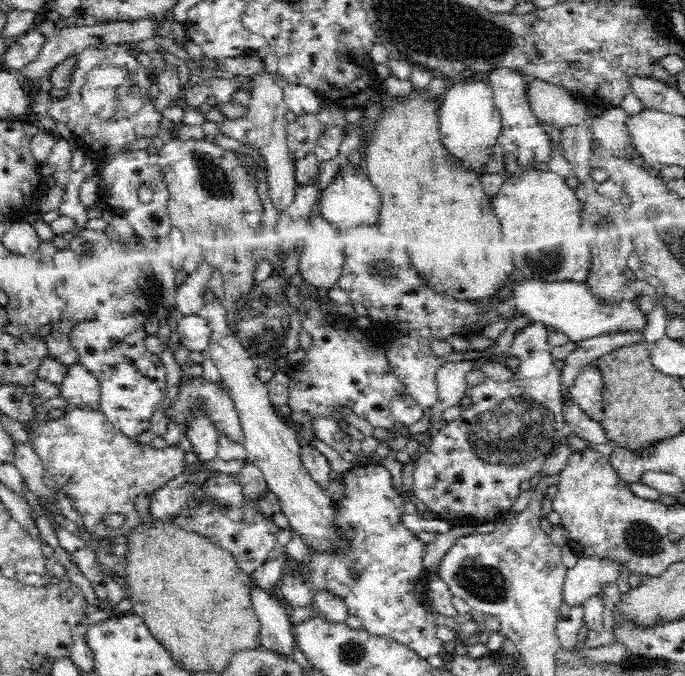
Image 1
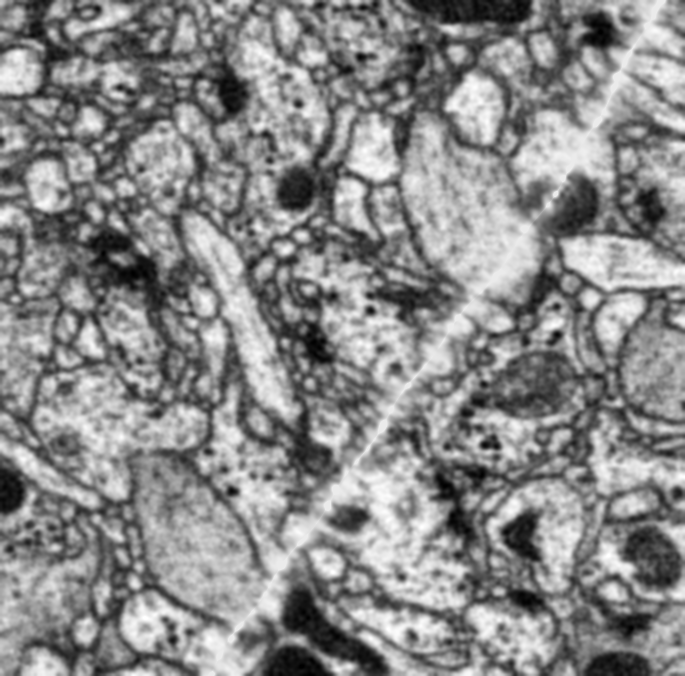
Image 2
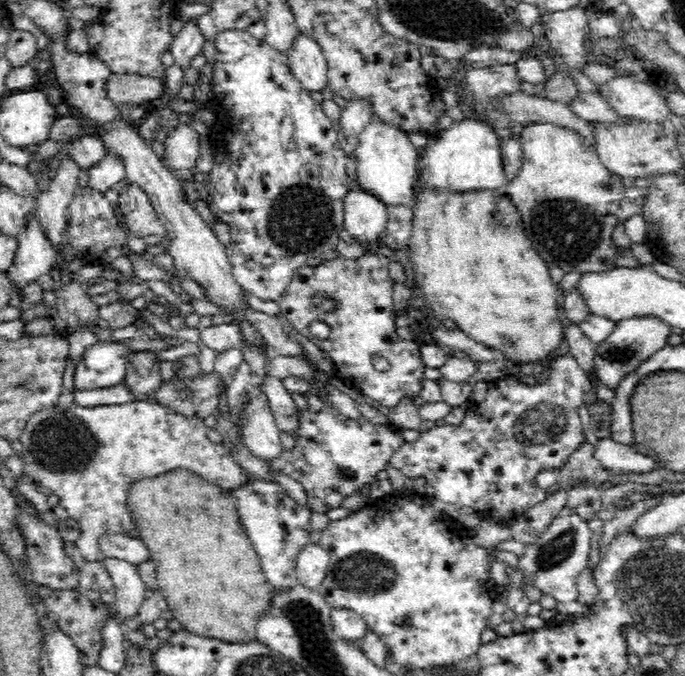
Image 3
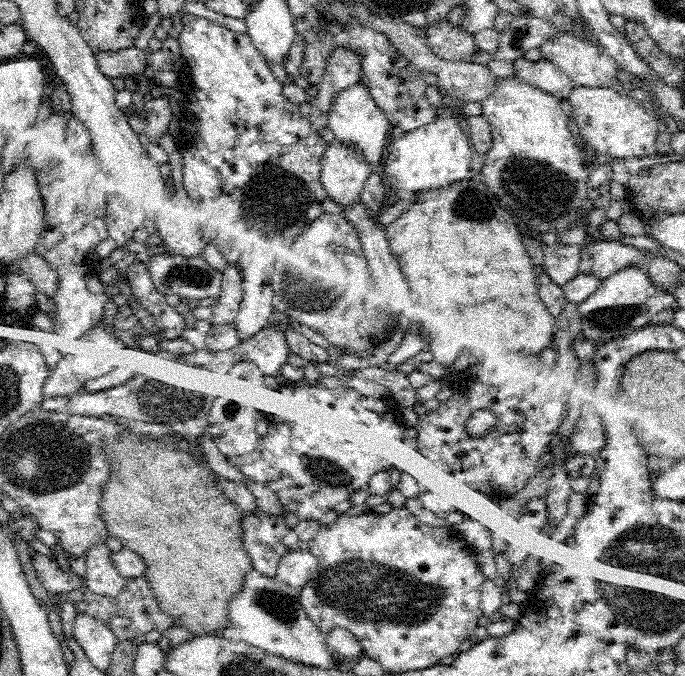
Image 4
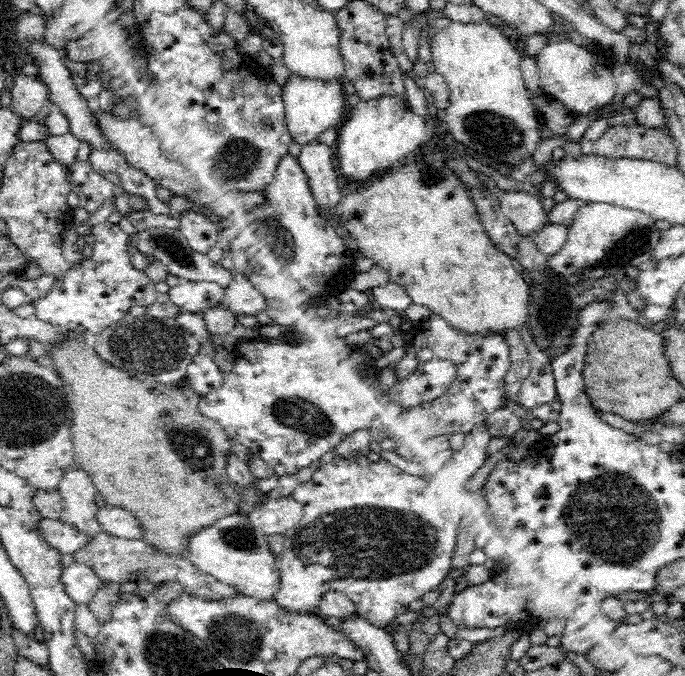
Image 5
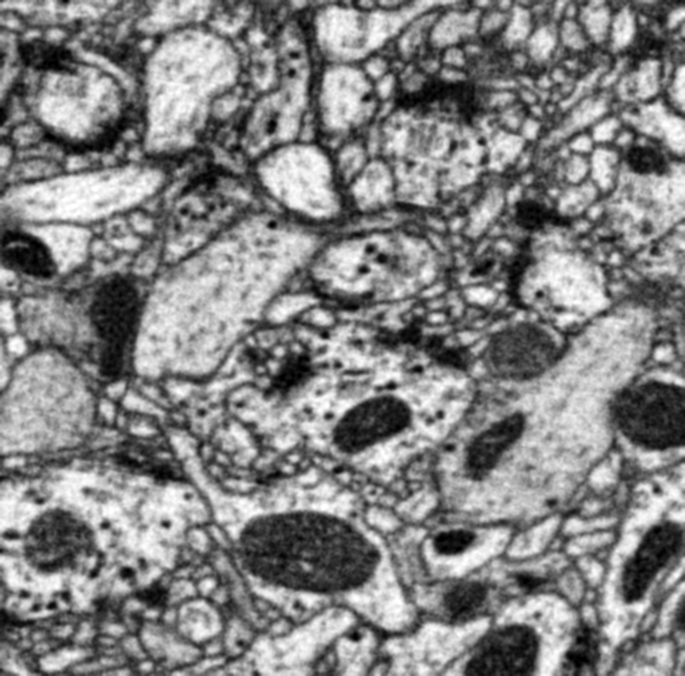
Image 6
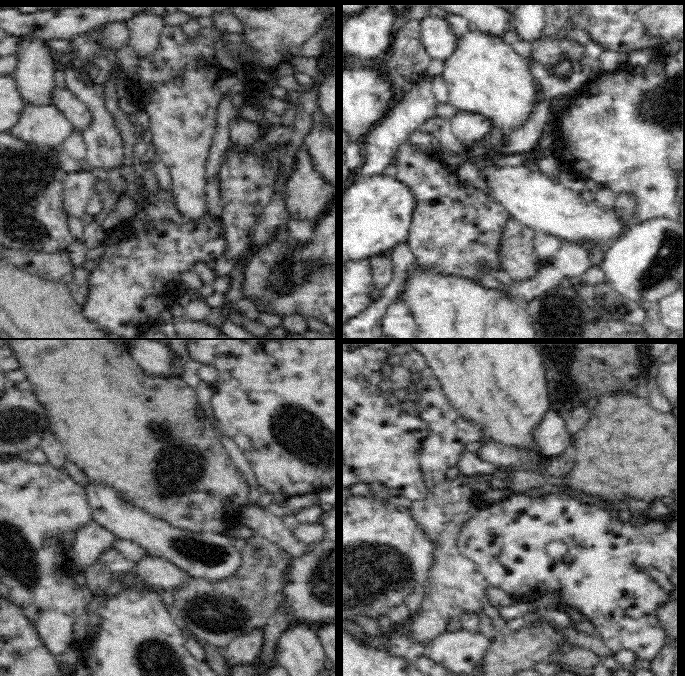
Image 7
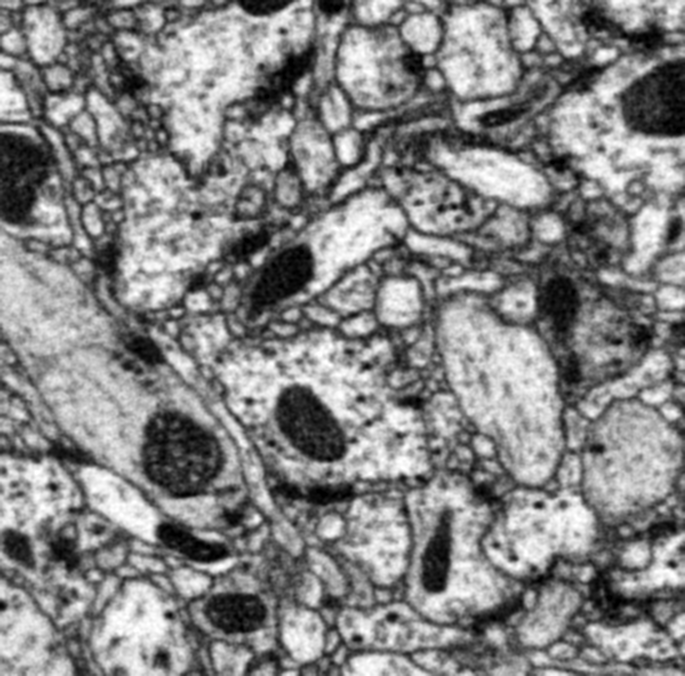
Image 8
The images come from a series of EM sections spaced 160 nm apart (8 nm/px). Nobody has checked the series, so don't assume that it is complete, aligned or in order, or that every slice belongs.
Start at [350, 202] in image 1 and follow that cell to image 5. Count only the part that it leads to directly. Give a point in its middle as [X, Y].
[310, 35]

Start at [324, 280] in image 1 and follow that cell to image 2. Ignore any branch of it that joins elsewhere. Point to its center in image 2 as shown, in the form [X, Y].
[348, 201]

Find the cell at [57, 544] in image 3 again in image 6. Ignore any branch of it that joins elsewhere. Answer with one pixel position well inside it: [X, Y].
[589, 543]

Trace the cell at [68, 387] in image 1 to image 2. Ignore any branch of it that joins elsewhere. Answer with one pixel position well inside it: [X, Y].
[90, 344]

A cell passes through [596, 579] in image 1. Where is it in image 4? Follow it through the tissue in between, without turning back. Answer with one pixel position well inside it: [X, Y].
[678, 481]

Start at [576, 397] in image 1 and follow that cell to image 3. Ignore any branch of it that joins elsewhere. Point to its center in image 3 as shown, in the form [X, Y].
[634, 341]

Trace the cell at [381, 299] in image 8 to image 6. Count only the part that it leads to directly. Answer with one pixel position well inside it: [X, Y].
[286, 307]

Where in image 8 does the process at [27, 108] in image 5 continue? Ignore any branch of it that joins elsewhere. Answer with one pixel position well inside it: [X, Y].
[46, 37]

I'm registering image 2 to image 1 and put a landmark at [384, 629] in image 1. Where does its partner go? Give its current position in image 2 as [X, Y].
[410, 585]

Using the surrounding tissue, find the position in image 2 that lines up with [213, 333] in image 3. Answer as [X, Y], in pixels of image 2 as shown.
[200, 295]

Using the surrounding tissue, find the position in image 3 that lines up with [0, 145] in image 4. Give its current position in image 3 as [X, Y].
[11, 161]

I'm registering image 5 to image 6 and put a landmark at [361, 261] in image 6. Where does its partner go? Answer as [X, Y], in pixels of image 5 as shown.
[302, 242]

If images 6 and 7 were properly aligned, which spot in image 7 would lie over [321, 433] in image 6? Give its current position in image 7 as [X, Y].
[351, 456]

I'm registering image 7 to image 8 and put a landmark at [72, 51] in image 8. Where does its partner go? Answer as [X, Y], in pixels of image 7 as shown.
[64, 58]

